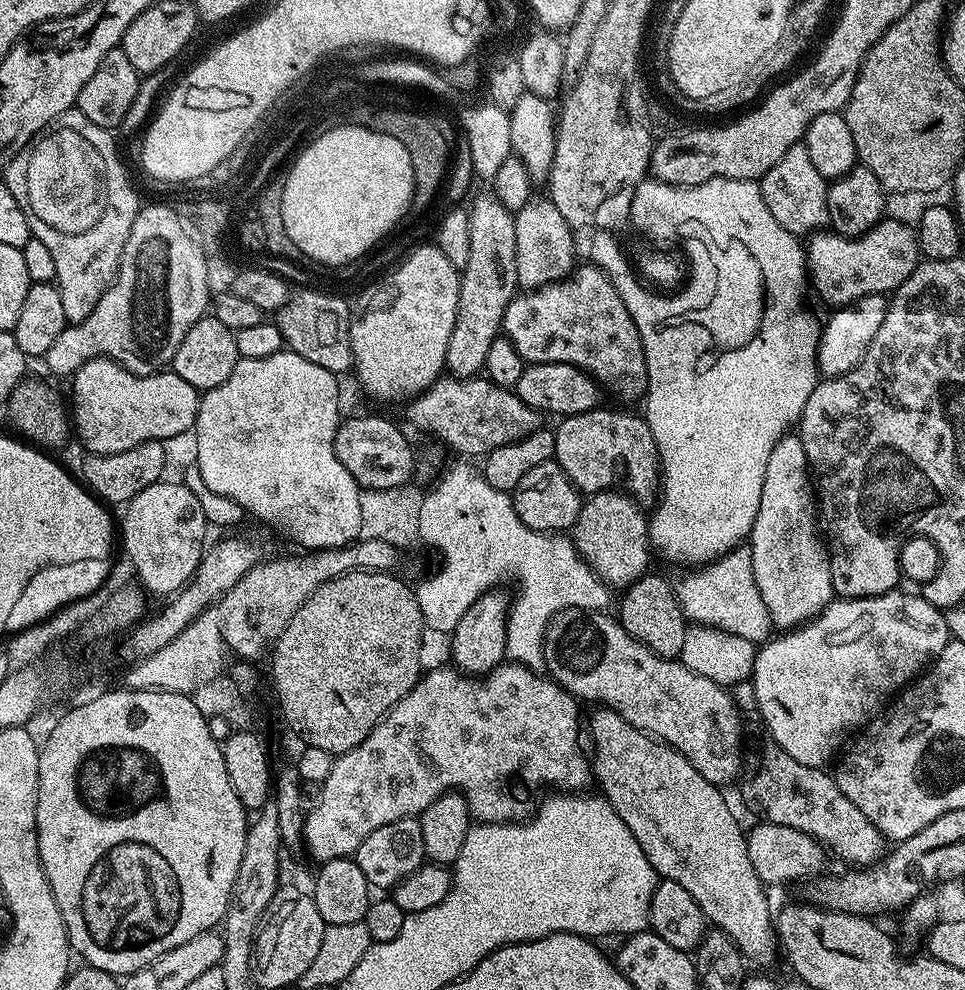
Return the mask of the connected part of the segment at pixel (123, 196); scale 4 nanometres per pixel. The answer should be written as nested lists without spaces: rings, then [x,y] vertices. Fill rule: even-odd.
[[[73,106],[67,112],[63,112],[61,116],[56,117],[48,125],[43,135],[27,151],[19,152],[3,169],[2,182],[10,190],[10,194],[14,194],[14,199],[17,200],[18,206],[24,208],[33,237],[41,240],[50,249],[50,255],[54,257],[54,270],[56,271],[54,283],[56,289],[62,294],[62,311],[65,312],[69,324],[84,323],[86,317],[94,310],[94,306],[98,306],[98,298],[102,298],[102,294],[111,286],[112,279],[116,277],[116,271],[120,268],[120,259],[124,253],[126,238],[130,238],[130,226],[134,226],[136,213],[142,207],[142,200],[136,197],[136,192],[132,189],[132,184],[128,181],[127,174],[124,173],[124,164],[120,161],[119,154],[116,153],[116,144],[112,141],[112,136],[113,133],[109,129],[102,126],[94,126],[94,122],[90,122],[90,118],[86,118],[86,114],[82,114]]]

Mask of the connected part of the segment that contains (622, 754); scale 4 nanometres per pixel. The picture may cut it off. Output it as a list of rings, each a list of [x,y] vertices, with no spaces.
[[[603,706],[595,709],[597,712],[586,720],[586,736],[592,739],[592,752],[590,748],[590,763],[592,765],[592,775],[594,784],[597,784],[599,791],[605,800],[610,802],[610,806],[614,806],[614,810],[618,814],[618,818],[622,818],[622,822],[626,822],[626,826],[630,830],[630,834],[634,834],[634,838],[638,842],[638,846],[642,846],[642,854],[646,854],[646,858],[650,862],[650,866],[655,870],[657,877],[673,880],[678,882],[678,886],[683,886],[686,890],[690,890],[690,898],[694,898],[694,902],[698,902],[698,906],[702,910],[705,921],[713,929],[726,933],[728,937],[740,947],[740,955],[745,958],[756,956],[756,960],[760,964],[768,964],[775,956],[778,956],[778,941],[776,939],[776,929],[774,927],[774,908],[768,905],[768,896],[766,886],[758,878],[758,874],[754,874],[754,866],[750,866],[750,854],[748,853],[748,837],[745,829],[740,829],[740,824],[736,821],[736,816],[732,813],[730,805],[724,801],[724,796],[719,787],[710,782],[706,782],[706,778],[702,778],[702,774],[698,774],[698,770],[694,770],[694,766],[690,766],[690,762],[686,762],[686,758],[678,750],[674,750],[668,744],[662,743],[656,737],[648,735],[646,732],[638,731],[634,726],[630,726],[630,722],[626,722],[626,718],[622,718],[613,708],[605,708]]]

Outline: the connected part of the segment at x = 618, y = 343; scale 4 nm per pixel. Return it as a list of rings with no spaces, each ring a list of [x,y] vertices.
[[[591,262],[581,263],[572,269],[571,276],[556,280],[541,288],[521,291],[506,306],[503,335],[512,343],[514,350],[526,362],[566,362],[583,372],[593,376],[596,383],[608,388],[620,400],[636,400],[648,391],[648,375],[646,374],[646,354],[642,346],[642,338],[638,334],[638,326],[634,326],[634,318],[630,318],[630,310],[626,310],[626,302],[614,290],[614,282]]]

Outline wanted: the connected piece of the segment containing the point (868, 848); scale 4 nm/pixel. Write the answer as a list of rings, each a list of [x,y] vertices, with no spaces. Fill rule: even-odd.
[[[768,746],[760,756],[760,764],[754,765],[752,772],[747,772],[739,781],[740,796],[756,818],[810,834],[830,850],[831,855],[833,852],[838,859],[845,860],[848,866],[875,864],[885,855],[886,841],[874,822],[870,822],[870,818],[866,818],[846,794],[842,794],[835,775],[828,773],[827,776],[824,768],[802,766],[802,762],[794,762],[786,750]]]

